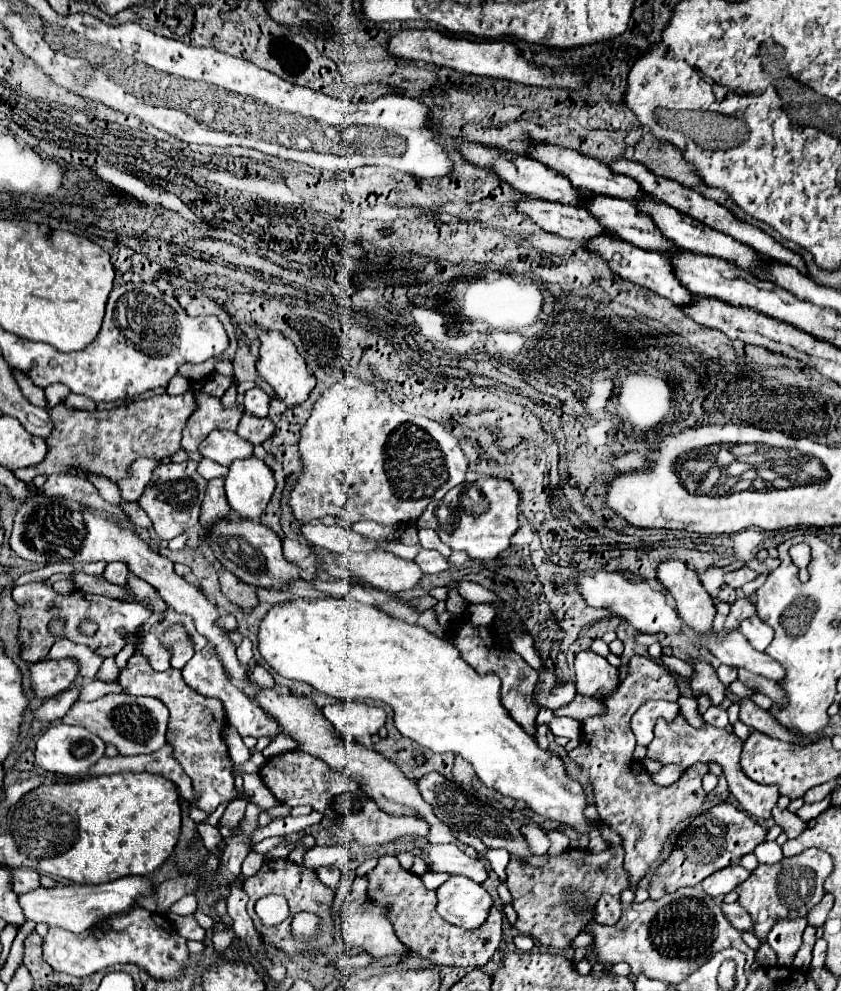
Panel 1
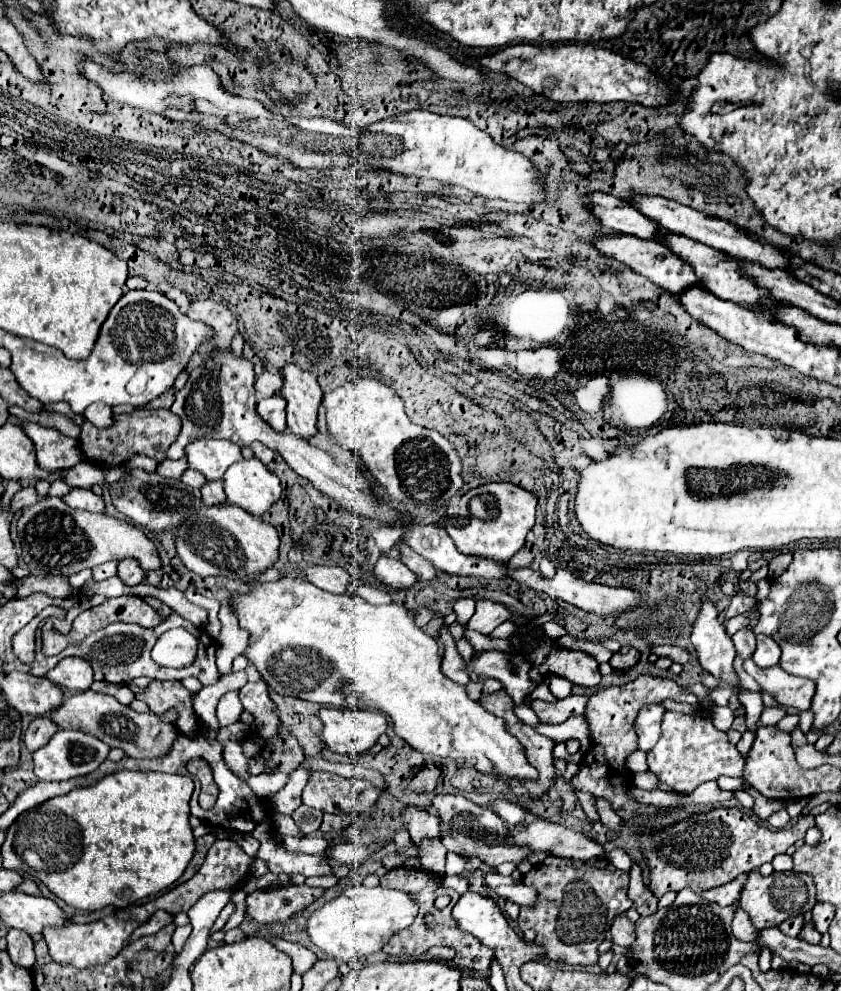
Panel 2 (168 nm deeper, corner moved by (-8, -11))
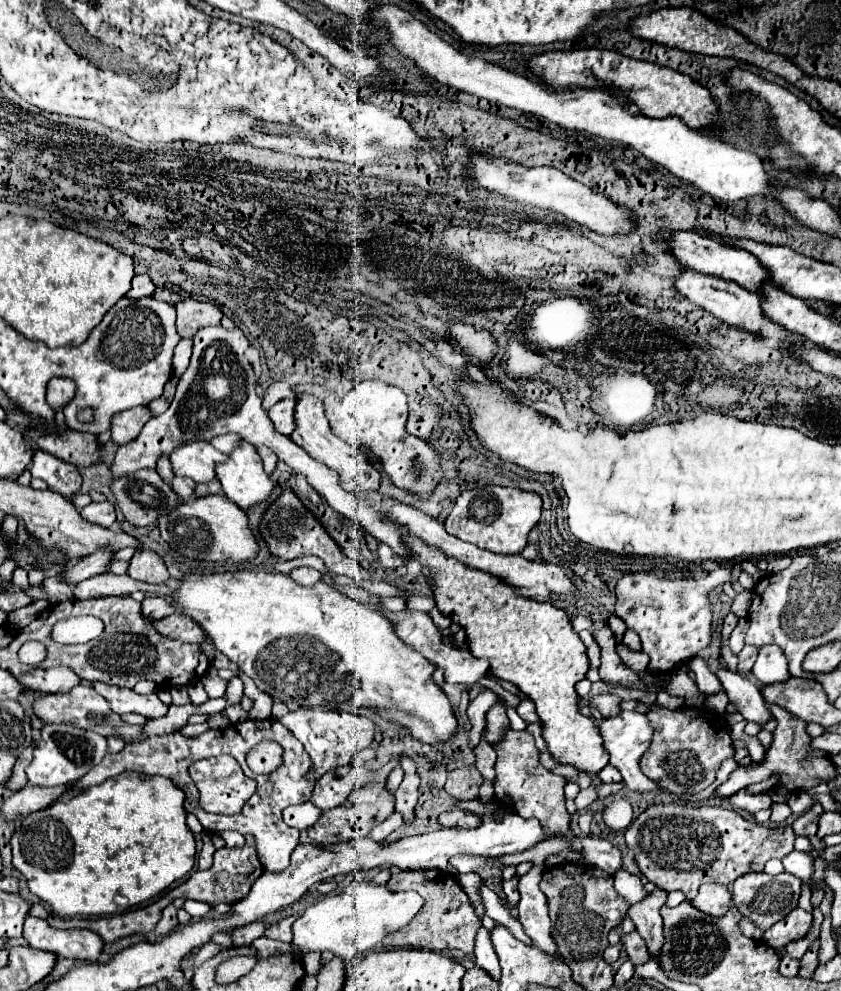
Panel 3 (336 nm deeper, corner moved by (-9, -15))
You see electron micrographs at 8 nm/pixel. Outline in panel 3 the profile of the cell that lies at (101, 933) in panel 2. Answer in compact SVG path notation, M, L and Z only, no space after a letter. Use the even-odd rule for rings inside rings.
M28 916L26 918L24 938L28 940L28 944L32 948L54 952L60 958L72 958L72 960L96 962L100 958L102 950L104 950L104 940L96 932L92 932L92 930L60 930L60 928L52 928L46 920L36 918L36 916Z

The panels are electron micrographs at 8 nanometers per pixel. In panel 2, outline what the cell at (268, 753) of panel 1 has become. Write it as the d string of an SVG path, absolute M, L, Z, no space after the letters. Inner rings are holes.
M247 682L243 688L239 688L241 702L245 710L249 710L255 716L255 727L253 731L261 734L264 738L273 738L279 728L277 718L277 706L269 698L269 690L265 682Z

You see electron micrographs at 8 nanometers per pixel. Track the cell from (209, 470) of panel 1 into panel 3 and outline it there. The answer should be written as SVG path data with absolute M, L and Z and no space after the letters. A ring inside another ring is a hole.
M180 476L180 478L174 478L174 480L172 480L172 488L174 488L174 492L176 492L182 500L188 500L188 498L192 498L192 496L194 496L196 482Z

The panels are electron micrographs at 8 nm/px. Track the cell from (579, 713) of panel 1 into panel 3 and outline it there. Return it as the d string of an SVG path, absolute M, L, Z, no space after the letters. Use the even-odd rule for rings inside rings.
M524 698L524 700L520 702L520 706L518 706L518 714L520 714L520 718L526 720L528 724L532 724L532 722L540 722L538 712L536 712L534 704L532 704L528 698Z

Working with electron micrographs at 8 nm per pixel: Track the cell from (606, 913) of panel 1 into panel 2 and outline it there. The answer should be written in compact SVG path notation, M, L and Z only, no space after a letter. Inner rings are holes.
M621 914L621 916L617 916L617 918L613 920L609 932L611 932L613 944L619 944L619 946L631 946L633 940L637 938L635 924L629 922L629 920L625 918L625 914Z

